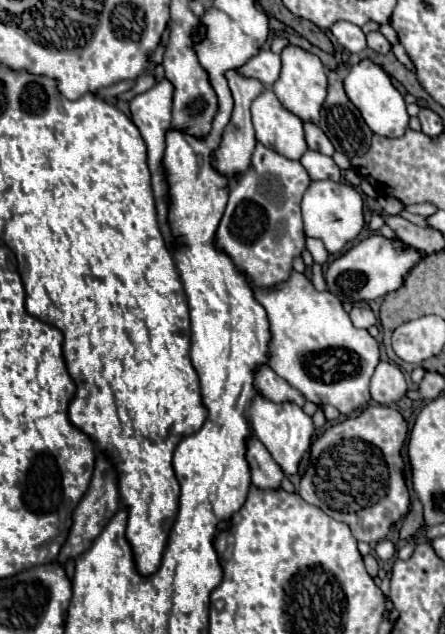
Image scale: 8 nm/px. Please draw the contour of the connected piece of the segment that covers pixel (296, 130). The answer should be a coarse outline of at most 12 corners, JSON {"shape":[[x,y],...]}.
{"shape":[[271,89],[251,105],[255,137],[299,161],[309,149],[303,121]]}

